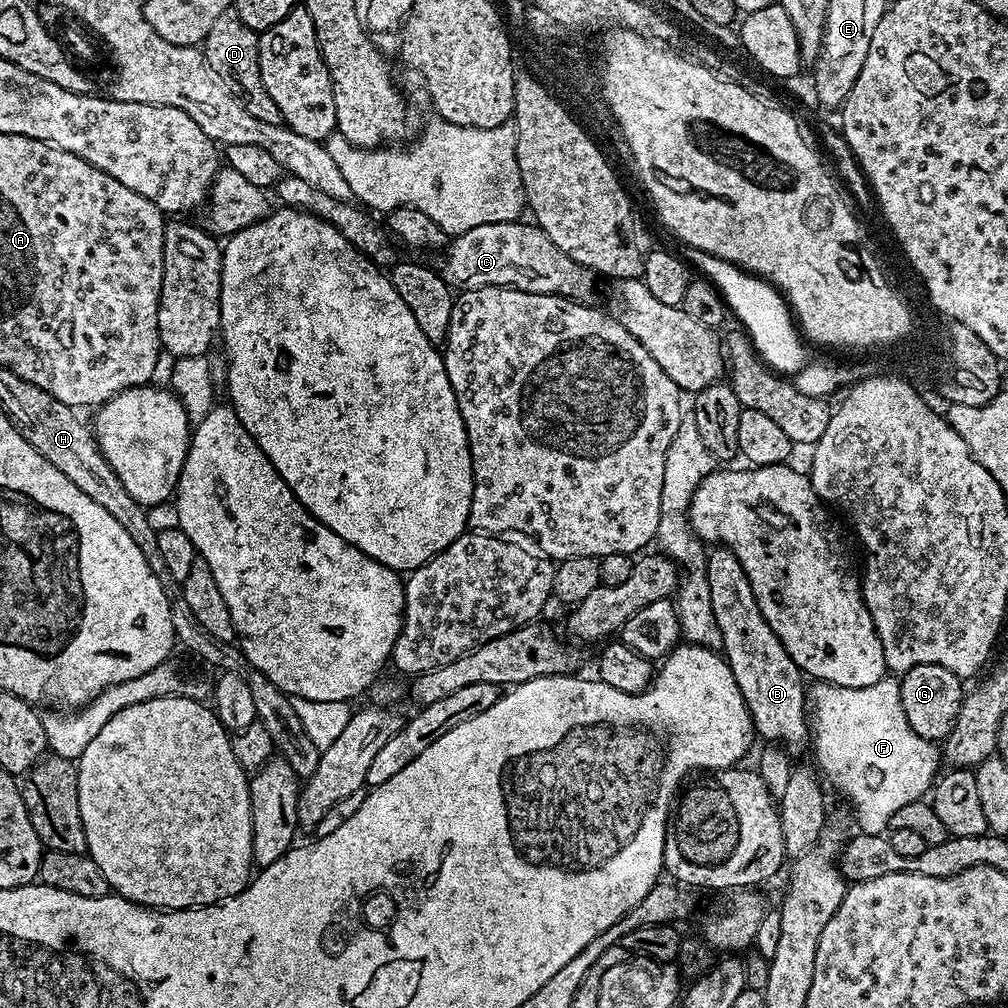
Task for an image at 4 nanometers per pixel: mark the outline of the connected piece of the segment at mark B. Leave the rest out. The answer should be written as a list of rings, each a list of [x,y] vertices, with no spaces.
[[[716,546],[708,556],[706,578],[710,582],[710,602],[714,605],[714,618],[718,622],[718,630],[722,634],[722,655],[728,661],[734,674],[734,682],[742,690],[742,698],[750,710],[752,727],[757,737],[765,736],[768,742],[775,742],[788,749],[788,755],[799,758],[810,748],[810,720],[806,715],[806,677],[800,667],[786,654],[786,646],[770,630],[770,622],[762,618],[762,610],[756,601],[754,590],[750,586],[750,578],[746,578],[746,570],[741,566],[736,554],[729,548]]]

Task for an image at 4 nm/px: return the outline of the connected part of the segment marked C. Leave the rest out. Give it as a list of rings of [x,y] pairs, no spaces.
[[[523,219],[510,222],[490,222],[486,226],[474,226],[474,230],[466,230],[461,236],[451,237],[446,251],[443,253],[444,265],[439,265],[440,277],[453,290],[465,292],[478,290],[482,286],[498,286],[499,288],[513,288],[526,290],[530,294],[552,294],[553,296],[567,296],[569,300],[581,302],[591,301],[596,292],[597,273],[590,271],[586,266],[574,262],[554,242],[550,242],[548,235],[534,222],[524,224]]]

